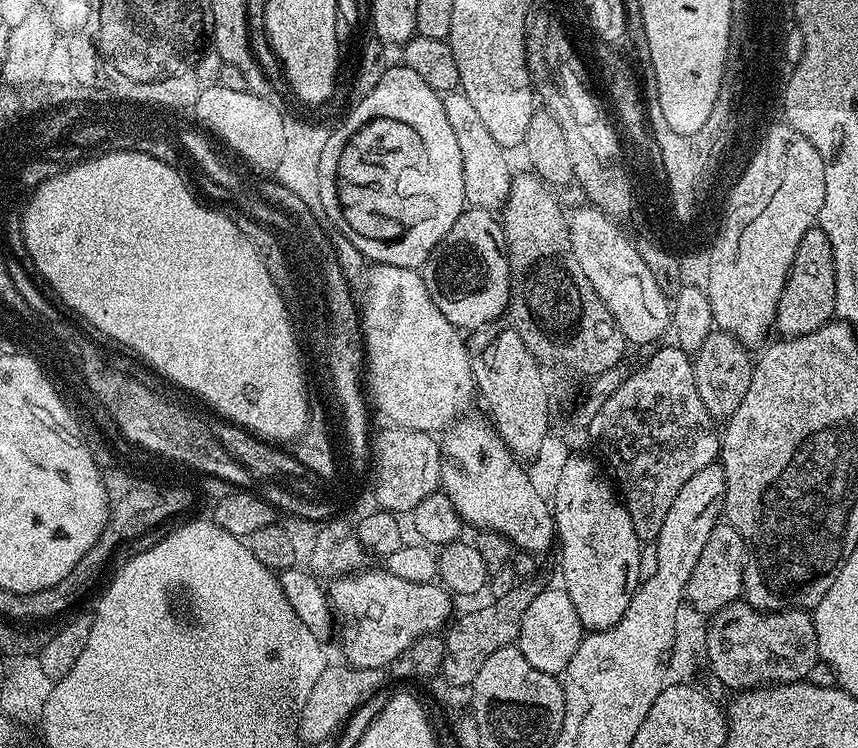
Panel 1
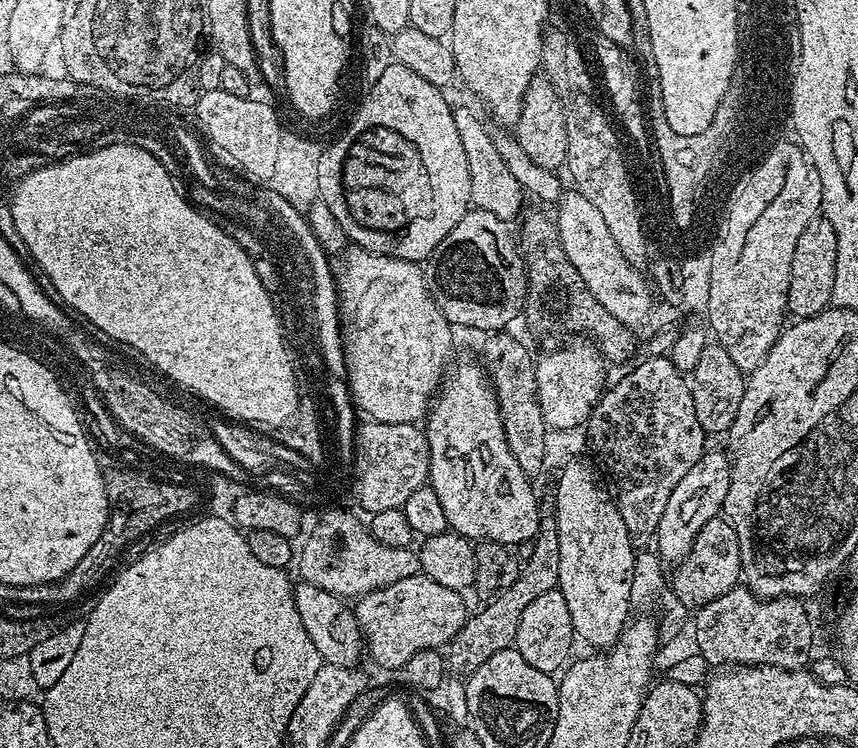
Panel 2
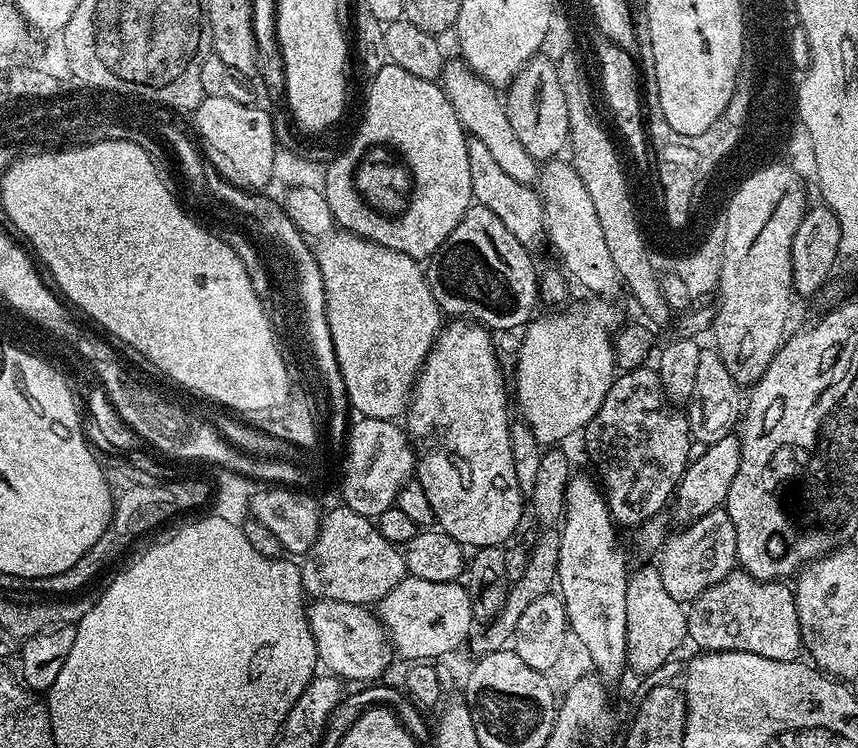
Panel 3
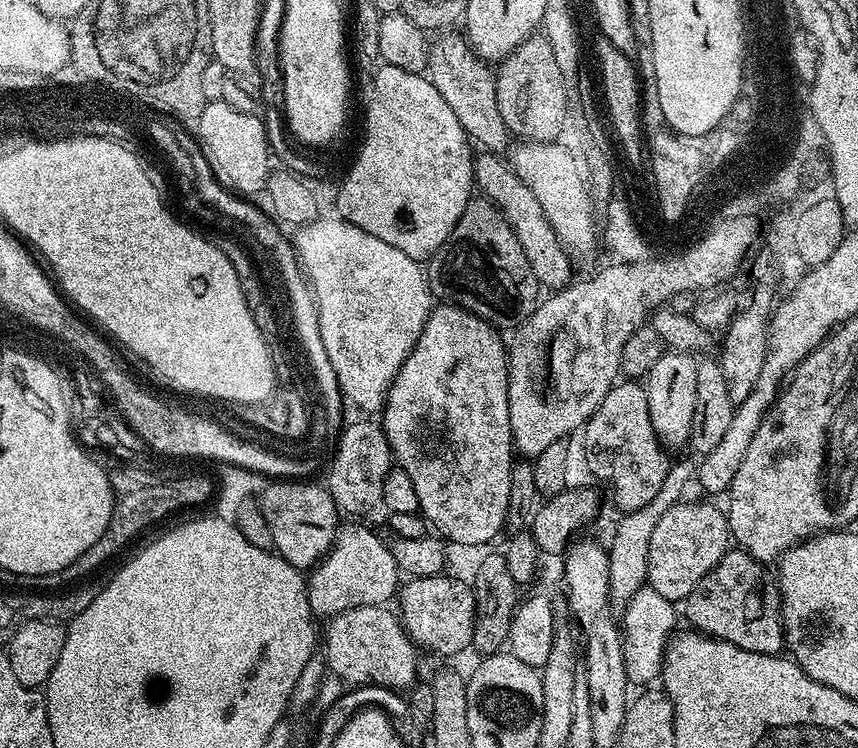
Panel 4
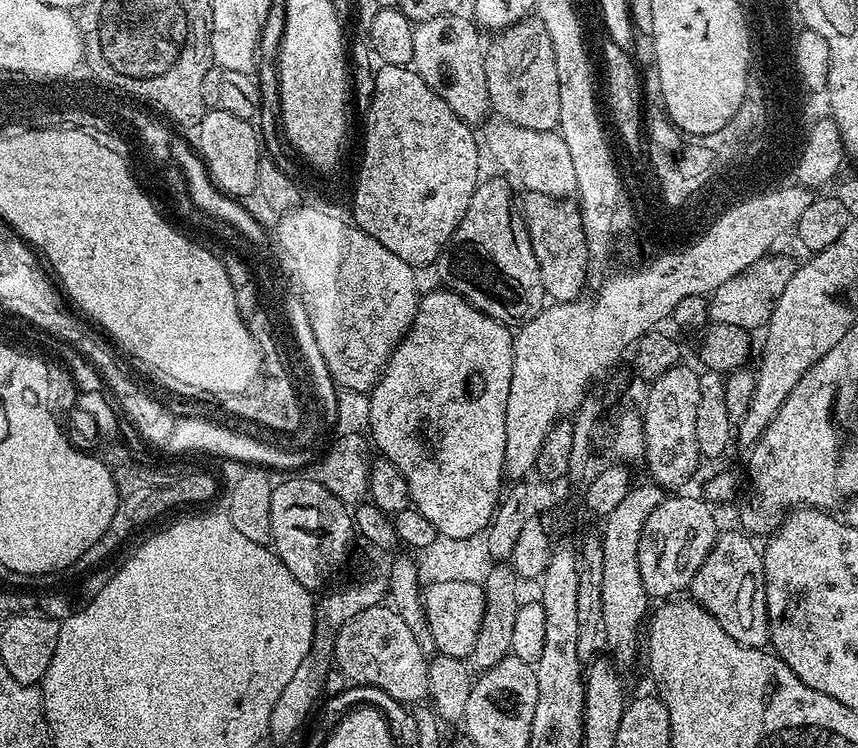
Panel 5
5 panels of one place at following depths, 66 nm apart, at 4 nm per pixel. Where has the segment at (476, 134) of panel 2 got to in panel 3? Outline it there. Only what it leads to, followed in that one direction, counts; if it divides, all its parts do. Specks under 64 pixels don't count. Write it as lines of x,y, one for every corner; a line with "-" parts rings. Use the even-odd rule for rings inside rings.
471,135
468,136
468,157
473,201
492,211
506,226
506,230
510,230
510,234
514,234
514,238
522,242
524,248
537,250
536,248
545,247
544,206
522,206
522,186
518,186
518,181
510,178
509,174
494,162
485,143

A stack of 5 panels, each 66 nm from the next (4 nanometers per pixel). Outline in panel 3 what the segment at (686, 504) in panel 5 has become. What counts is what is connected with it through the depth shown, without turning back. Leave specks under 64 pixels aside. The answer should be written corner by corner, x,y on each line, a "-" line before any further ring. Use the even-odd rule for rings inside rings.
721,506
676,531
680,532
673,531
665,535
664,543
658,549
658,567
662,583
670,597
681,602
691,602
698,594
735,571
738,562
737,528
727,509

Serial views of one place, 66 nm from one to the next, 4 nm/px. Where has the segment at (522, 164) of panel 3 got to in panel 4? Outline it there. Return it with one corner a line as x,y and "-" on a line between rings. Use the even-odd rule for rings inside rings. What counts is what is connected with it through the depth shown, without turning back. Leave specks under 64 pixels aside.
446,32
429,45
427,75
435,89
462,123
469,137
483,149
497,154
507,151
510,133
498,111
496,81
491,67
473,51
463,35

